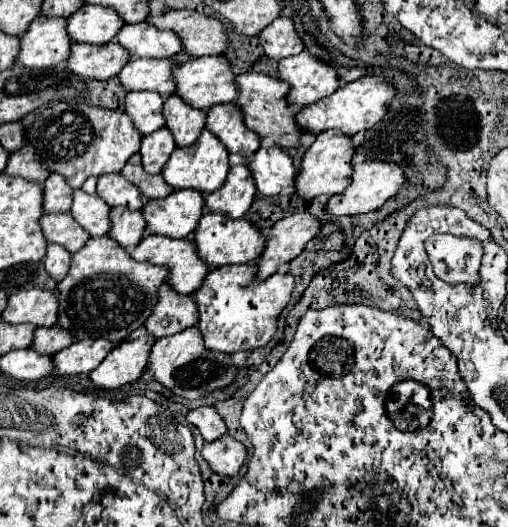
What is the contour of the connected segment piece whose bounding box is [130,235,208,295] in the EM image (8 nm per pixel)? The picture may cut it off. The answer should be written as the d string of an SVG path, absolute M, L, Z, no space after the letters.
M146 235L132 251L130 257L136 261L146 261L150 265L160 265L168 269L166 283L176 291L190 295L202 277L206 277L208 267L194 257L194 243L190 239L170 239L158 235Z

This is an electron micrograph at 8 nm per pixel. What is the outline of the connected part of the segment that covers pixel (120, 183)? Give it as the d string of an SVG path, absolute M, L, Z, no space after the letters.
M120 173L102 175L96 187L98 197L102 197L110 207L128 207L130 211L142 209L144 201L136 185L128 183Z

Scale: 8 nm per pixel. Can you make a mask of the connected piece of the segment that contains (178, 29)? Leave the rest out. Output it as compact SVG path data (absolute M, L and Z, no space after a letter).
M172 9L160 15L150 13L146 17L146 23L154 25L156 29L174 31L182 41L182 49L190 57L220 55L226 51L226 33L222 29L222 23L214 17L184 9Z

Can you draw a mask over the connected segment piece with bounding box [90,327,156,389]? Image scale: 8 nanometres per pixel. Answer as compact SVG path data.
M144 327L136 329L132 333L132 339L126 339L120 345L116 345L104 357L104 361L90 373L92 383L100 389L118 389L126 383L136 381L144 371L148 351L154 345L154 341L156 339L150 337L150 333L146 333Z

